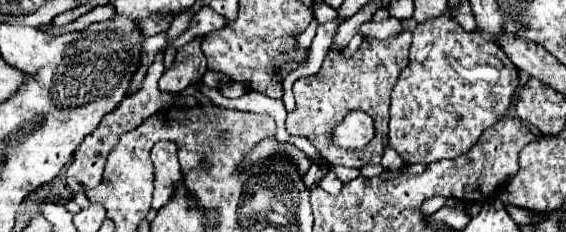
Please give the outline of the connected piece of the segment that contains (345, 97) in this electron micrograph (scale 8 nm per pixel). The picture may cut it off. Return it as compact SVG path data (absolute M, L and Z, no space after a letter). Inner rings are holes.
M401 19L401 27L403 31L389 37L389 39L383 39L379 41L363 41L361 47L355 51L353 57L346 57L342 52L329 53L321 65L321 71L313 77L301 77L293 83L293 93L295 93L295 111L291 111L287 115L287 121L285 121L285 127L287 127L287 133L289 135L303 135L307 137L317 149L319 153L333 165L345 165L345 167L355 167L355 169L361 169L363 165L367 163L381 163L381 155L383 155L383 147L387 145L387 123L389 123L389 95L391 95L391 89L395 87L398 77L403 71L403 67L407 67L409 63L409 49L411 46L411 31L417 27L415 19ZM349 109L363 109L367 111L373 121L375 121L375 137L371 139L371 143L359 151L343 151L339 147L335 147L331 141L329 141L329 133L331 133L331 127L335 123L339 123L343 119L343 115L349 111Z

